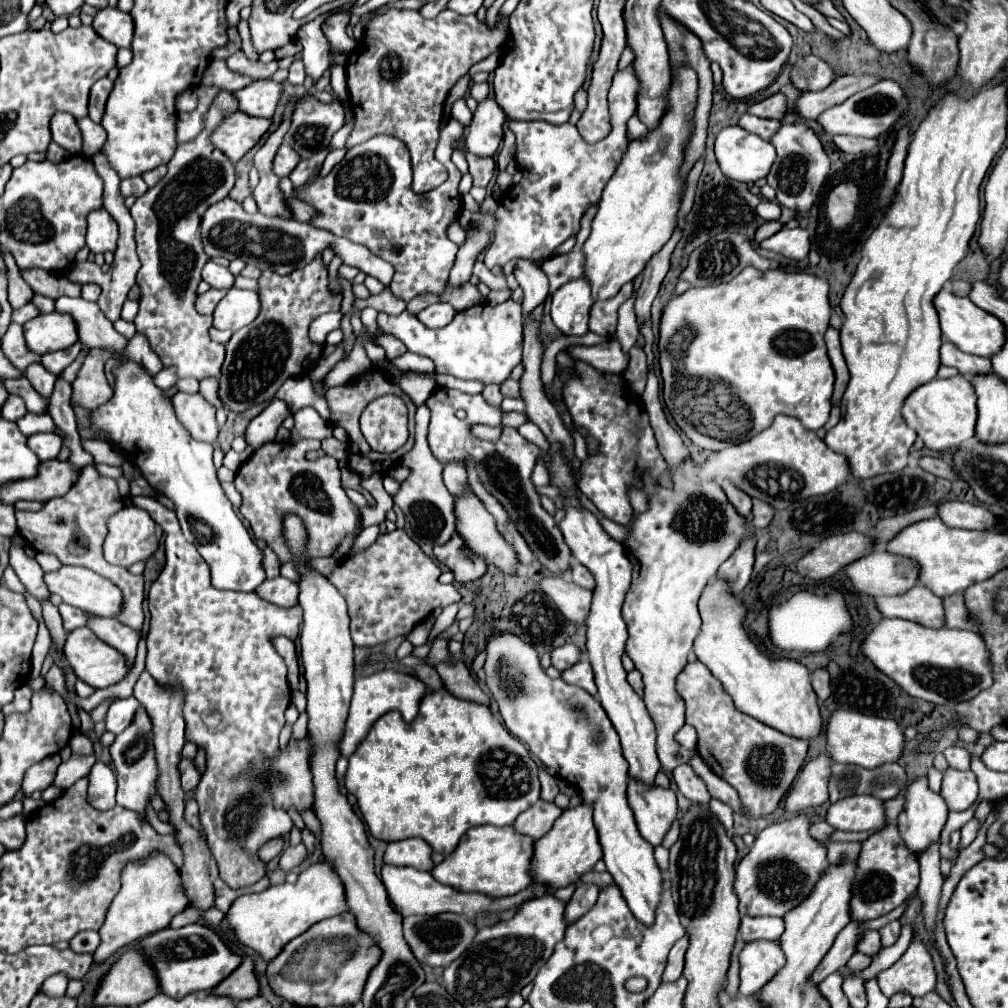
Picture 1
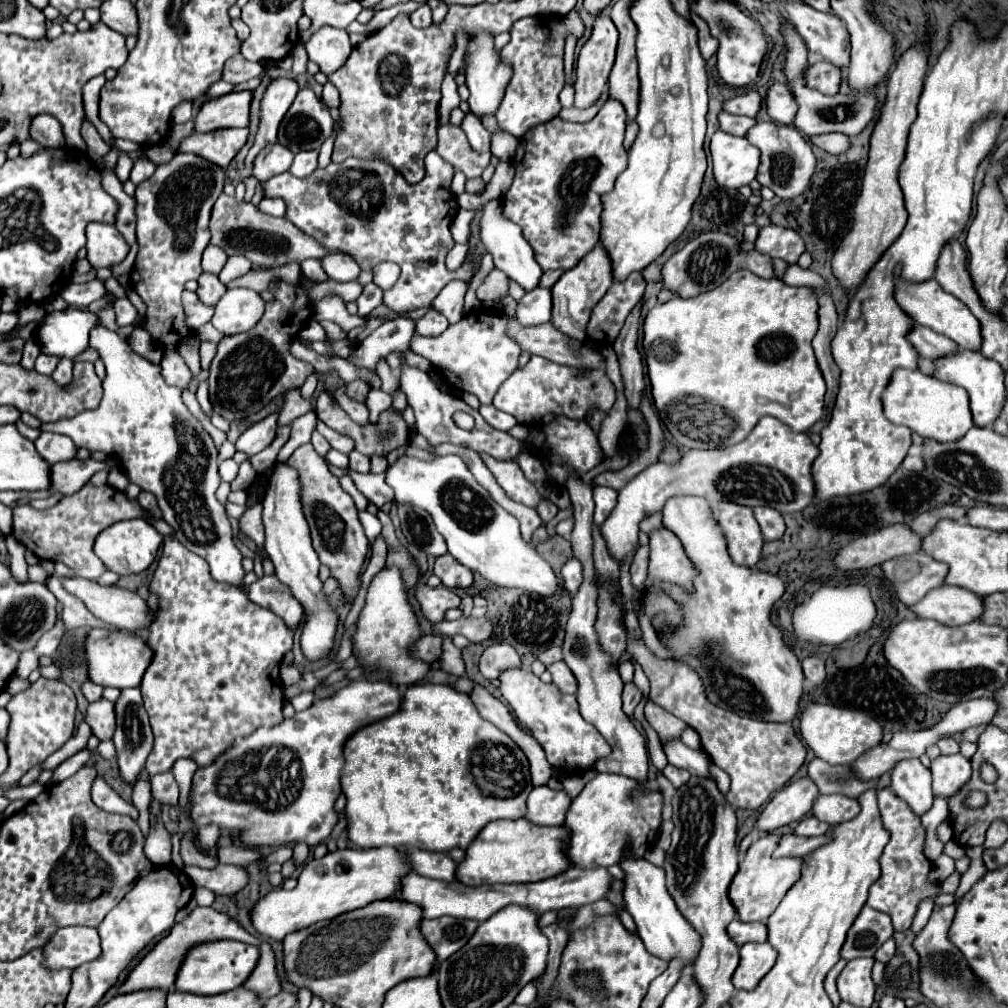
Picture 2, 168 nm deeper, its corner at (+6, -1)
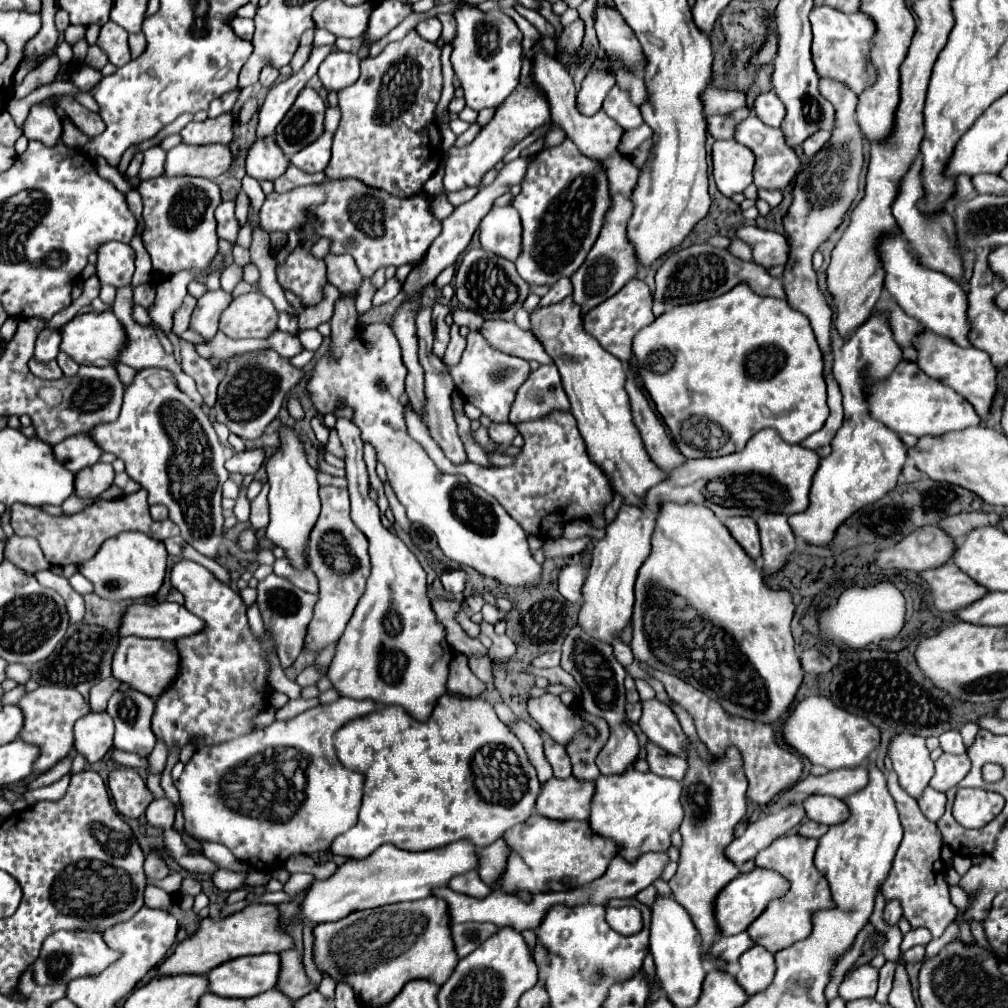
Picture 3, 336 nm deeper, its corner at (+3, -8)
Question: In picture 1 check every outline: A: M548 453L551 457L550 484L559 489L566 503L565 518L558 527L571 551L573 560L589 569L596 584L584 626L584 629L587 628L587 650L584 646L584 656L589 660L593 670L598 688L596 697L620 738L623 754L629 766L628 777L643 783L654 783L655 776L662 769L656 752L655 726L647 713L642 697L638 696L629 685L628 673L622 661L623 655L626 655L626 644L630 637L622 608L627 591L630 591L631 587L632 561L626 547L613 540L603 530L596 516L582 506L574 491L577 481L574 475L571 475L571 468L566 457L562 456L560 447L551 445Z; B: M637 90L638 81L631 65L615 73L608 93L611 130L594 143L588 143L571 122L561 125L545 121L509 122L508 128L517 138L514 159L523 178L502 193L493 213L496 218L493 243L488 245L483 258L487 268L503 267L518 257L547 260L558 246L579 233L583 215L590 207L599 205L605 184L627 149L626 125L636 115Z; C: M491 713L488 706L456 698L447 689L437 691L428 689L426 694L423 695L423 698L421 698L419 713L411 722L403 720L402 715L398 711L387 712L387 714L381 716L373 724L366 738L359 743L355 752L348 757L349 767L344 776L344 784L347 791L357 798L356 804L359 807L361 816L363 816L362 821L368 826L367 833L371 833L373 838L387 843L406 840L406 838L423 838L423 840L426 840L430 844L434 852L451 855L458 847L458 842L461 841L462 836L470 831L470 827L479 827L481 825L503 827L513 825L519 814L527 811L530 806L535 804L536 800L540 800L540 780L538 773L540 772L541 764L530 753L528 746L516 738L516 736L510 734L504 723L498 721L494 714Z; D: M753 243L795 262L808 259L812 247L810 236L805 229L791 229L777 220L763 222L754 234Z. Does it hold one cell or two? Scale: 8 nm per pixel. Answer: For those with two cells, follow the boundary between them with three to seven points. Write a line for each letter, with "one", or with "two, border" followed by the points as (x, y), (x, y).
A: one
B: one
C: one
D: two, border (784, 225), (767, 237), (760, 245)

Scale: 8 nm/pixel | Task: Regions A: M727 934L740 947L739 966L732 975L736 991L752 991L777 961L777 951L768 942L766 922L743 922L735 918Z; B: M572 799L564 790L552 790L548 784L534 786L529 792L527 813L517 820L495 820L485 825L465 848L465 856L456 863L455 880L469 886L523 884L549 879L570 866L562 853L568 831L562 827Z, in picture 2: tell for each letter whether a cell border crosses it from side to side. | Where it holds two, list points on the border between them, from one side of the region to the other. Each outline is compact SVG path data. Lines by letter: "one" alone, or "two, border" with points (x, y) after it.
A: two, border (767, 942), (749, 941), (740, 947)
B: two, border (524, 817), (532, 824), (561, 826)

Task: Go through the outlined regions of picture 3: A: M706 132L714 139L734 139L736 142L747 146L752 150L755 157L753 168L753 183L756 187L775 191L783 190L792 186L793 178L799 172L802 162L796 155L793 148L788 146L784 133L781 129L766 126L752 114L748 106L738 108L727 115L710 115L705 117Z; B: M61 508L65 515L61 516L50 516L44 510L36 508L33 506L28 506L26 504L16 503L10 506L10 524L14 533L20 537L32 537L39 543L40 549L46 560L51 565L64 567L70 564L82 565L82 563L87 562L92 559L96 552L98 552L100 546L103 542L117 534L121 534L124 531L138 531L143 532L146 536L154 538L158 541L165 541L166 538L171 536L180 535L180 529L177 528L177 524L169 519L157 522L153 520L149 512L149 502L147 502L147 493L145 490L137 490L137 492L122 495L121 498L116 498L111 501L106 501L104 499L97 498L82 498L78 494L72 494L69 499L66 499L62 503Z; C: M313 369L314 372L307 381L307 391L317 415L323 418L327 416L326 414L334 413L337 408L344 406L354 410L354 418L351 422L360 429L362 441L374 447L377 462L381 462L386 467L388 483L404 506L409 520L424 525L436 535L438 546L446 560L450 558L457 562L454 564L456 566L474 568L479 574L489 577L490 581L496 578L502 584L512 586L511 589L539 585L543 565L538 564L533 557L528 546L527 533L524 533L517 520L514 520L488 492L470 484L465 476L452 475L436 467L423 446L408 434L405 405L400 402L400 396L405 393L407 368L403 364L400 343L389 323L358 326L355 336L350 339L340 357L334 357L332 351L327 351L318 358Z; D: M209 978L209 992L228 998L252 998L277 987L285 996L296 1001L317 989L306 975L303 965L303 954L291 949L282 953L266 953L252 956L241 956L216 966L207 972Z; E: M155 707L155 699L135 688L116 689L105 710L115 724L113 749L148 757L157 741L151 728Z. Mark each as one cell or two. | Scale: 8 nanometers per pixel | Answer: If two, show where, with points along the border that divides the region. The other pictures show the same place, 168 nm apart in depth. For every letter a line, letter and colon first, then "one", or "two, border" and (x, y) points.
A: two, border (751, 114), (735, 127), (733, 138)
B: two, border (94, 500), (80, 511), (65, 515)
C: one
D: two, border (280, 953), (280, 971), (276, 979), (277, 986)
E: one

